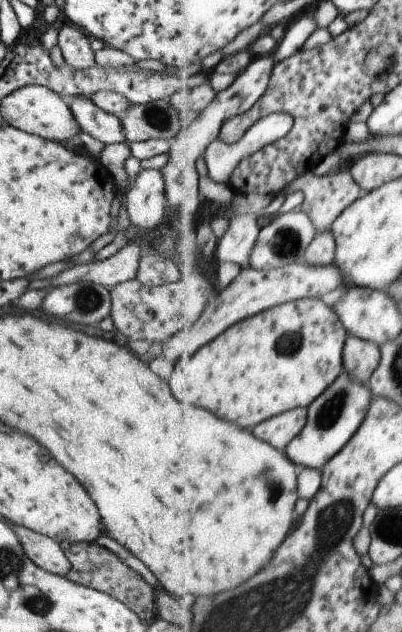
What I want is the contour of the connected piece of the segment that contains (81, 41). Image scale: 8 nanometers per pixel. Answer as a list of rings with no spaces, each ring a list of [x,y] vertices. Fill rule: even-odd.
[[[60,27],[57,31],[57,47],[68,67],[72,67],[73,70],[84,70],[95,64],[89,39],[90,37],[76,27]]]

